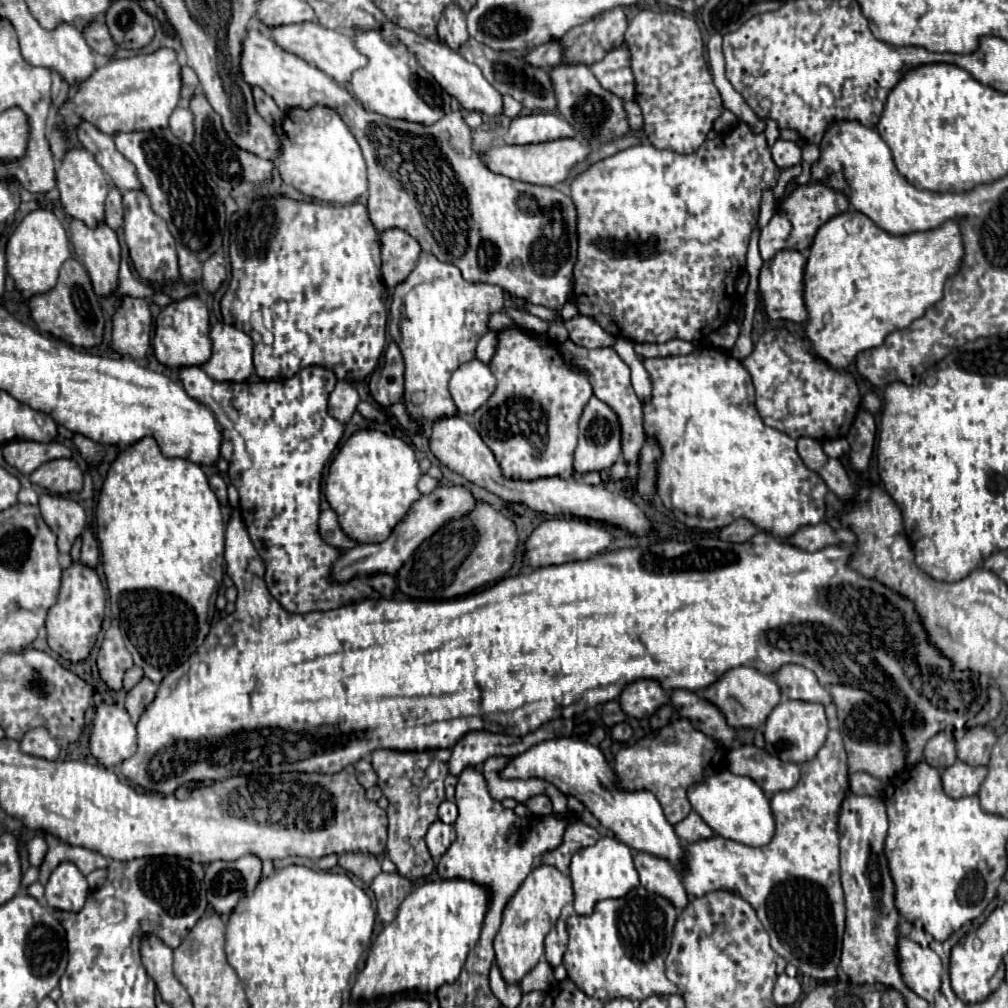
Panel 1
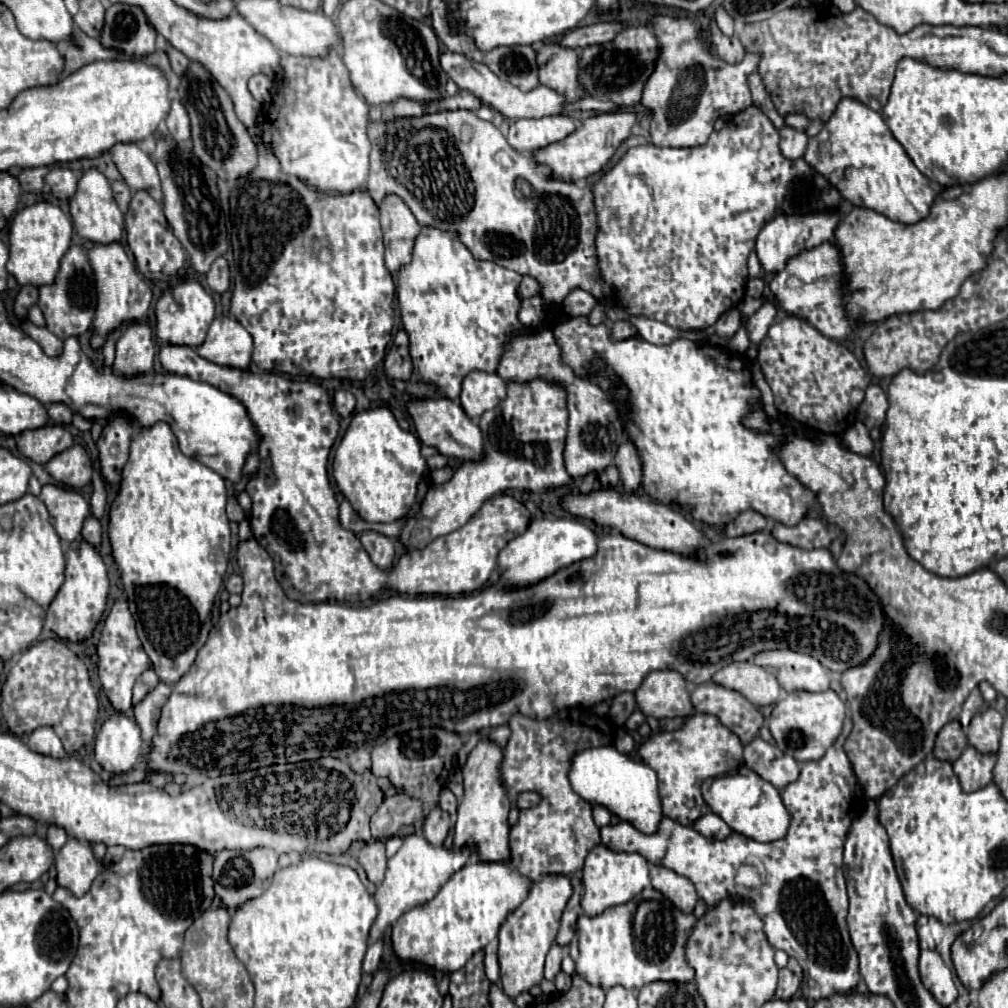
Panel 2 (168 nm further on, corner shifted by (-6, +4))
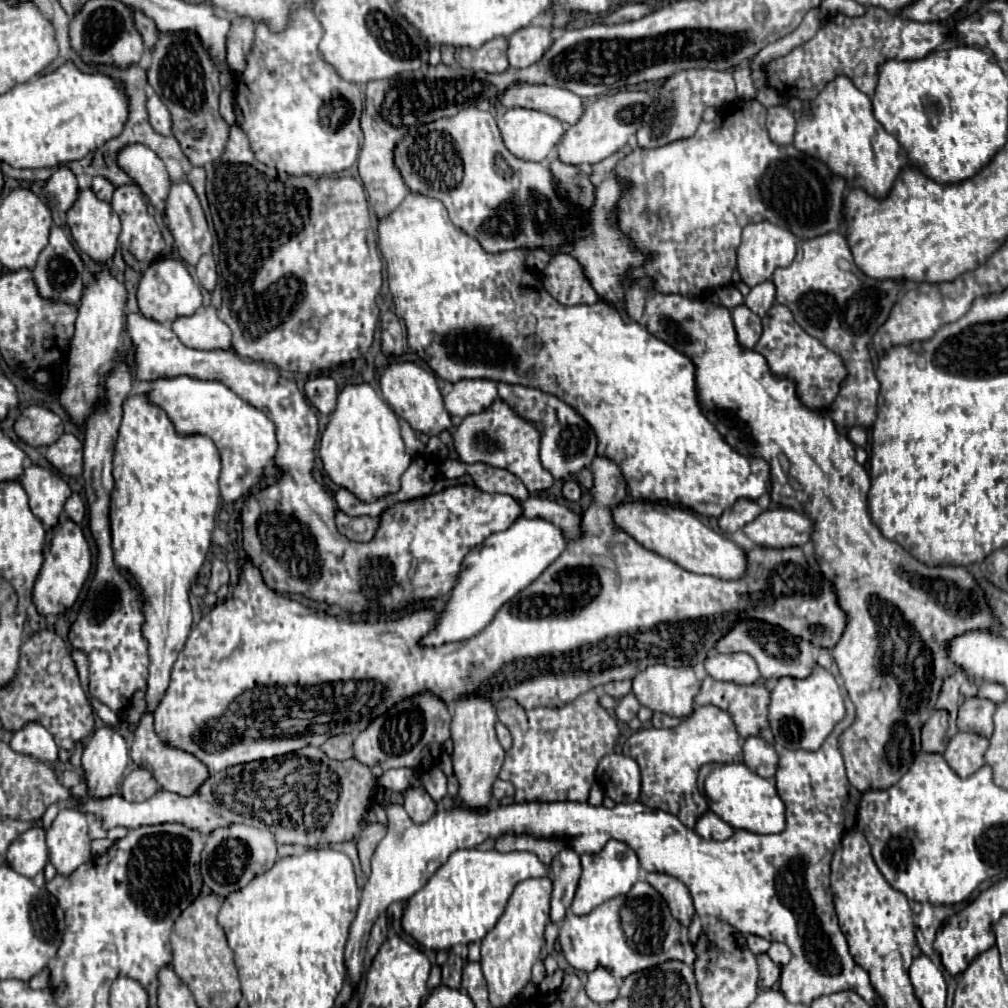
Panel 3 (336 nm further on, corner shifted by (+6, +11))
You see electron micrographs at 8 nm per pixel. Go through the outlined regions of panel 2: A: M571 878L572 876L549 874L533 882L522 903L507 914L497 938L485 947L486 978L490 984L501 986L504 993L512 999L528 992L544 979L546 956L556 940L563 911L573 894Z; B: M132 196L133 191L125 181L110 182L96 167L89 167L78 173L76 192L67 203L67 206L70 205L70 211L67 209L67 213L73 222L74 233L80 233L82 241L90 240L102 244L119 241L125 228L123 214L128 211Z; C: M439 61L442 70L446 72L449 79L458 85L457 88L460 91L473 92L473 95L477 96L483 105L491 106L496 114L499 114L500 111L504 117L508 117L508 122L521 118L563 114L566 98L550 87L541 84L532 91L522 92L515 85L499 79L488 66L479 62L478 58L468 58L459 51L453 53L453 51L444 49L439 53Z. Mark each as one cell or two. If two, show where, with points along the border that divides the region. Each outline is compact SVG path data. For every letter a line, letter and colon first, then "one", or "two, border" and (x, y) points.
A: two, border (497, 938), (498, 946), (496, 953), (499, 966), (499, 984)
B: two, border (111, 182), (113, 198), (117, 207), (123, 213)
C: one

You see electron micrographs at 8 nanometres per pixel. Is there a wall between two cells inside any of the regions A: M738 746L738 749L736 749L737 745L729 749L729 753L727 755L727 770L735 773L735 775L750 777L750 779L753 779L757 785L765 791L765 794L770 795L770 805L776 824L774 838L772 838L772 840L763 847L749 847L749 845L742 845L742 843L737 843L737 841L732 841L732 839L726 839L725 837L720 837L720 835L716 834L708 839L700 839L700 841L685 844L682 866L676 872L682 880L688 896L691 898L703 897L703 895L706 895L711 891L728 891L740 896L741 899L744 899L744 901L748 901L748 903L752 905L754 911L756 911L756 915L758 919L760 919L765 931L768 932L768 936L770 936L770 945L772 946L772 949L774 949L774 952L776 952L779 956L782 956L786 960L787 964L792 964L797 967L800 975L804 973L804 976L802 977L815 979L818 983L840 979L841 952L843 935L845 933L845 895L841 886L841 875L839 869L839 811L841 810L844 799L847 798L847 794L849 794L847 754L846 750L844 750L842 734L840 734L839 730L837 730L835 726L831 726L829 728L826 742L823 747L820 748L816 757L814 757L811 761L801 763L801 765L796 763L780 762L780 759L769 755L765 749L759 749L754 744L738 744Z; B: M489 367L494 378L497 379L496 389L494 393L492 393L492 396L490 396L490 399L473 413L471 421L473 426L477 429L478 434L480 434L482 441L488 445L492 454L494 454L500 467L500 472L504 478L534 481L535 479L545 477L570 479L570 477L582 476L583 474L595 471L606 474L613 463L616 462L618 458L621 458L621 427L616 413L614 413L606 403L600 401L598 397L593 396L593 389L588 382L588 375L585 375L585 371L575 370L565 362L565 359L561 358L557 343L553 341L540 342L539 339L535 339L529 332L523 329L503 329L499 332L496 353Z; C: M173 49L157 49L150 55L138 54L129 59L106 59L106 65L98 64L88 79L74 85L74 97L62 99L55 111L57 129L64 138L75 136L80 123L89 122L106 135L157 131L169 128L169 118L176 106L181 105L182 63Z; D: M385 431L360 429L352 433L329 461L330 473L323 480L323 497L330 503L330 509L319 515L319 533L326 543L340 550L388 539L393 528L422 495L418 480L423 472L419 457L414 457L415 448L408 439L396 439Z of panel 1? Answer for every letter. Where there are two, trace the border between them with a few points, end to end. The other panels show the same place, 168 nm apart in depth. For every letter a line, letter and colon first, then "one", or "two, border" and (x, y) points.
A: two, border (799, 765), (799, 778), (797, 782), (790, 788), (770, 795)
B: two, border (592, 395), (580, 411), (577, 422), (577, 439), (572, 454), (572, 469), (576, 475)
C: one
D: two, border (330, 507), (337, 515), (339, 526), (358, 544)

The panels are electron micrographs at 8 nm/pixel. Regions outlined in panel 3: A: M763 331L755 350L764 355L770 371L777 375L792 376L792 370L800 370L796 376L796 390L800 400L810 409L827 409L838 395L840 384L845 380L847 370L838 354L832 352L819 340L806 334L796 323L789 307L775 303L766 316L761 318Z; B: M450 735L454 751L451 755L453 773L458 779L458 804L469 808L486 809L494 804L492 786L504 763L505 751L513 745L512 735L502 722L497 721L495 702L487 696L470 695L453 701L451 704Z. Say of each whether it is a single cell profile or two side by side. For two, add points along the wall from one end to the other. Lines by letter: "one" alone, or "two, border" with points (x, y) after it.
A: one
B: two, border (497, 721), (494, 724), (494, 729), (497, 740), (504, 751)

